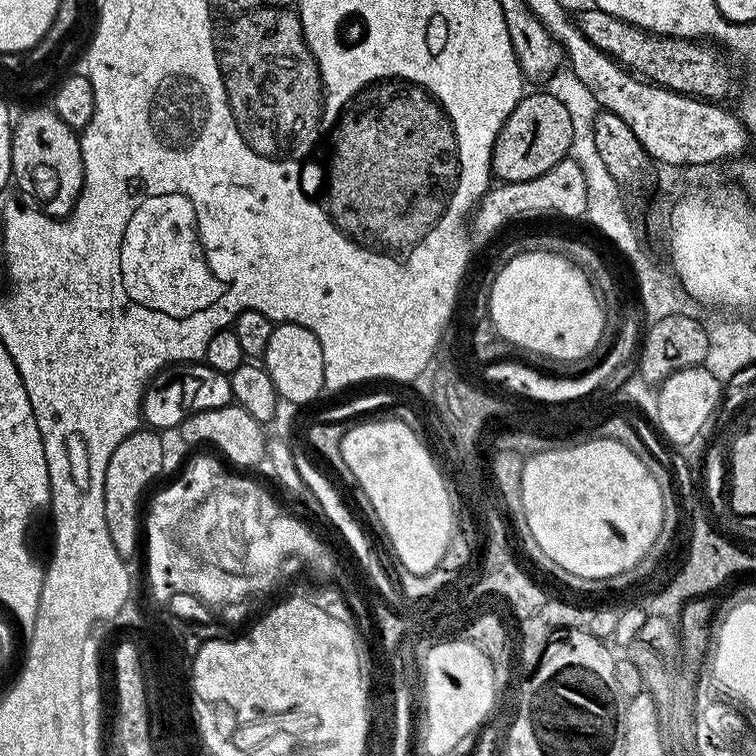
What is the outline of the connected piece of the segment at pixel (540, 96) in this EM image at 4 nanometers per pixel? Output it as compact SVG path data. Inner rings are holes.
M548 90L542 92L529 91L521 96L520 101L510 110L498 138L494 142L492 151L492 174L497 181L513 184L514 182L530 182L530 178L538 178L539 175L546 174L548 170L553 170L563 159L570 156L572 144L576 140L573 118L566 104Z

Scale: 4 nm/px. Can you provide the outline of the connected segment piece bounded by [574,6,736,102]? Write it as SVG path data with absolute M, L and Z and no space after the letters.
M595 6L585 12L575 13L574 21L582 34L586 34L586 38L598 46L598 50L651 83L660 84L682 95L713 102L727 101L727 96L736 88L736 72L731 64L733 61L715 43L683 40L677 36L655 36Z

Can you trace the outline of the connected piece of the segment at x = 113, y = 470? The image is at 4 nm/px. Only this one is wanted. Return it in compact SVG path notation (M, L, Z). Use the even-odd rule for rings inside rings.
M138 430L122 442L118 442L118 450L110 454L110 466L106 466L106 482L104 483L104 501L106 502L106 526L110 526L110 538L118 554L131 558L136 552L136 543L142 540L142 508L140 499L144 491L151 486L152 480L160 476L164 468L164 440L159 431Z

